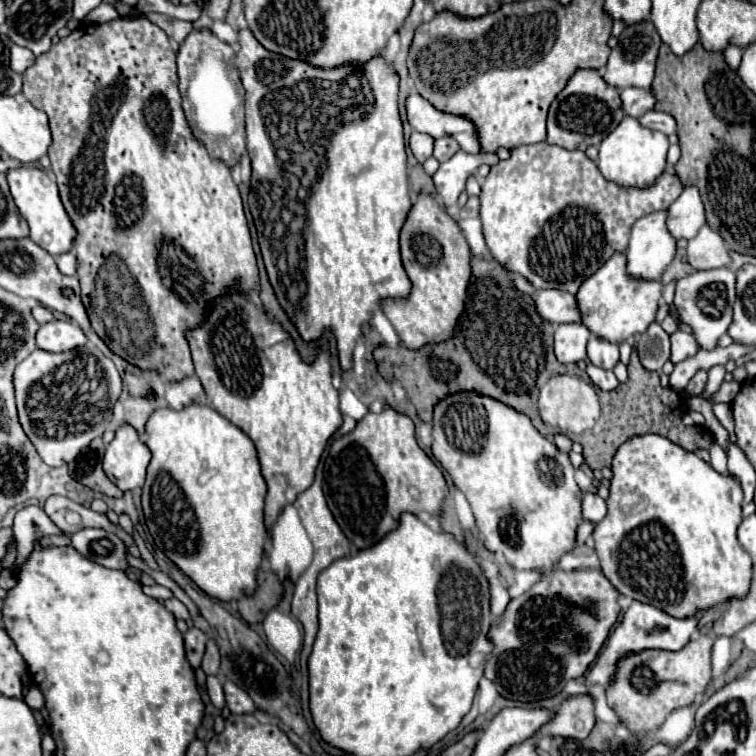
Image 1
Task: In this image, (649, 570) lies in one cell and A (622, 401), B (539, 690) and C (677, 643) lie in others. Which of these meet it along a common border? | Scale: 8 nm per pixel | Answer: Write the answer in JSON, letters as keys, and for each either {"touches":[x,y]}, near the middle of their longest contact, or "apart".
{"A":{"touches":[647,434]},"B":{"touches":[608,579]},"C":{"touches":[665,612]}}

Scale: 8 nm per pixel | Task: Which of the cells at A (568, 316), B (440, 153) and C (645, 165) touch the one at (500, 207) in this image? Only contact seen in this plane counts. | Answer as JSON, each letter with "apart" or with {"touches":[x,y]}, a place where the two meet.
{"A":{"touches":[556,288]},"B":"apart","C":{"touches":[624,187]}}

